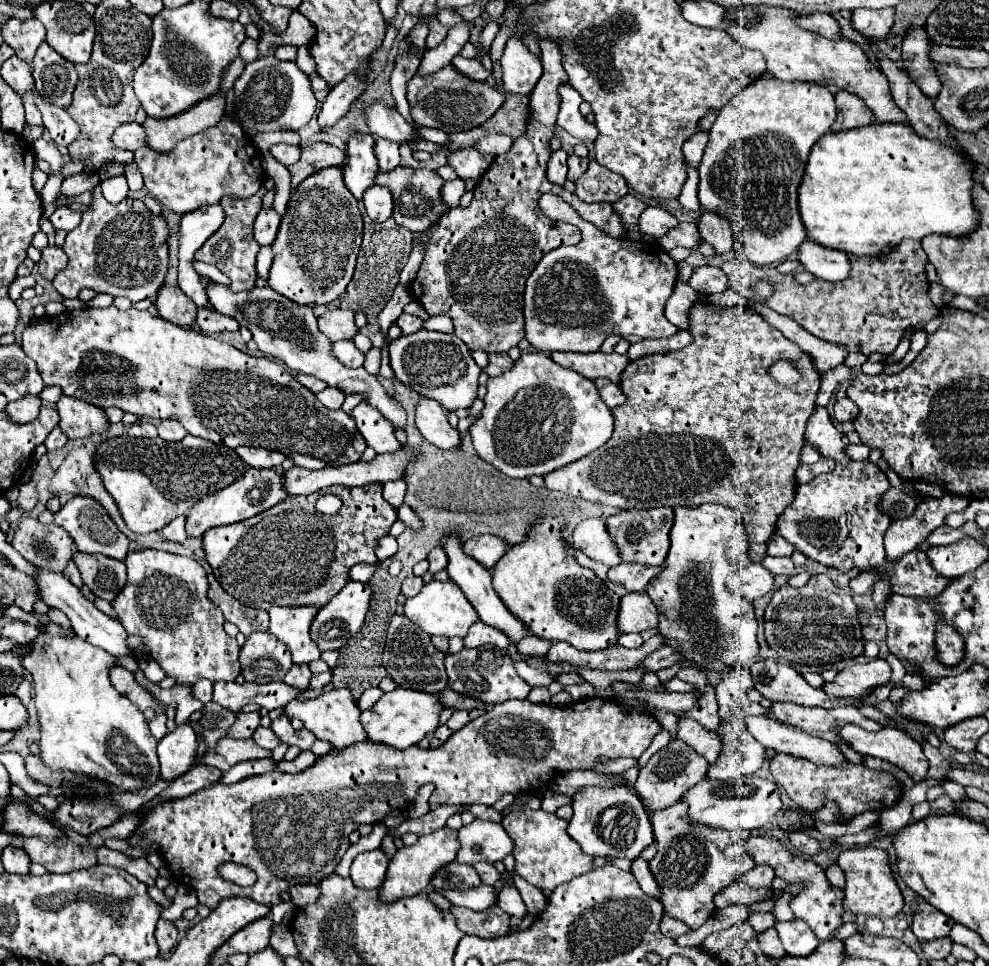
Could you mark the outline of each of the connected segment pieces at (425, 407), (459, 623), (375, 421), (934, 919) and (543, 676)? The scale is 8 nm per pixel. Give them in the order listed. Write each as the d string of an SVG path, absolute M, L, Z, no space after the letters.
M420 396L418 404L416 404L416 426L420 430L420 434L434 446L444 448L444 450L452 450L454 446L460 444L460 436L458 430L454 430L448 424L446 412L442 410L442 406L426 396Z
M432 580L430 584L424 584L416 596L406 600L404 616L412 620L418 628L422 628L426 634L446 636L446 638L452 638L452 636L464 638L468 634L468 628L478 620L478 614L472 608L472 604L452 582L436 582L436 580Z
M360 402L352 410L352 418L356 420L356 426L364 436L366 444L374 448L378 454L392 454L400 448L400 442L394 436L392 424L384 420L378 410L372 410L372 406L364 406L364 402Z
M919 899L918 910L913 915L912 931L919 942L948 936L954 920L936 910L924 899Z
M514 662L514 668L516 668L518 676L520 676L520 678L524 678L524 680L528 680L528 683L532 684L532 686L548 687L550 682L553 681L547 672L536 672L536 670L528 668L528 666L526 666L526 662Z

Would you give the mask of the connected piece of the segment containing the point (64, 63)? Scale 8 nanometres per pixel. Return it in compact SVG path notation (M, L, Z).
M46 42L40 44L36 56L34 56L34 66L32 66L32 76L36 82L36 90L52 100L52 104L66 108L72 102L72 92L78 82L78 74L72 62L62 58L56 50L52 50Z

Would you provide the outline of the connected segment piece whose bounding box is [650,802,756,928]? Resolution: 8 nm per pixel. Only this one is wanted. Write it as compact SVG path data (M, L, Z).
M684 802L654 812L650 820L658 844L656 856L650 860L650 872L660 886L658 900L664 906L664 914L682 920L690 928L700 928L716 912L714 896L736 882L738 874L752 870L756 862L742 844L732 842L726 830L708 830L688 822Z

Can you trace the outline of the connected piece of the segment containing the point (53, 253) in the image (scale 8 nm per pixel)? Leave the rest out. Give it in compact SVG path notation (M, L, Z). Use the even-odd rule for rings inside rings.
M48 246L42 250L42 260L38 262L38 272L42 278L52 282L54 276L58 272L62 272L66 264L68 264L68 258L66 258L64 250L58 246Z

